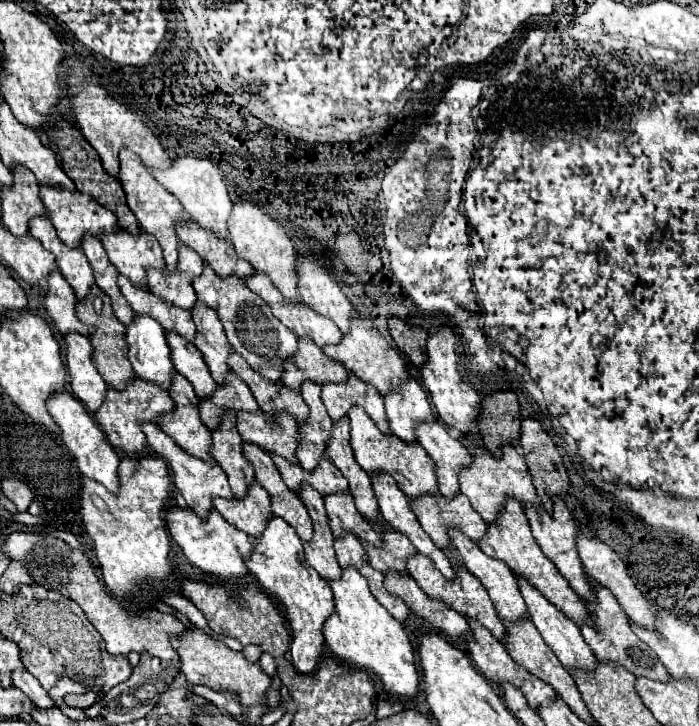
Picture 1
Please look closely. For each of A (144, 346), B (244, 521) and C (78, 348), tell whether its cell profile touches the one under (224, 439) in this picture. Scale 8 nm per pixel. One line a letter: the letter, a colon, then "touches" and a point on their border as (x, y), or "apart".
A: apart
B: touches (247, 492)
C: apart

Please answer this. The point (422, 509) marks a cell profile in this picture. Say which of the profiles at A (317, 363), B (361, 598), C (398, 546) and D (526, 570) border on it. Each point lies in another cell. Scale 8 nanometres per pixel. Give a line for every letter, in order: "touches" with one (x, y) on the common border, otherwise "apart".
A: apart
B: apart
C: apart
D: touches (484, 535)

